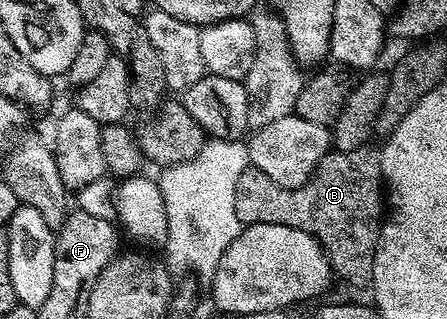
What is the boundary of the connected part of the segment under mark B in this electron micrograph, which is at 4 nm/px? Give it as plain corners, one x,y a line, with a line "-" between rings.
372,148
329,153
316,167
315,174
293,190
274,184
266,172
246,169
238,180
237,195
234,196
234,208
244,226
259,222
286,224
314,236
327,250
333,271
339,277
341,274
350,285
364,287
372,281
382,225
380,205
383,207
385,202
380,156

